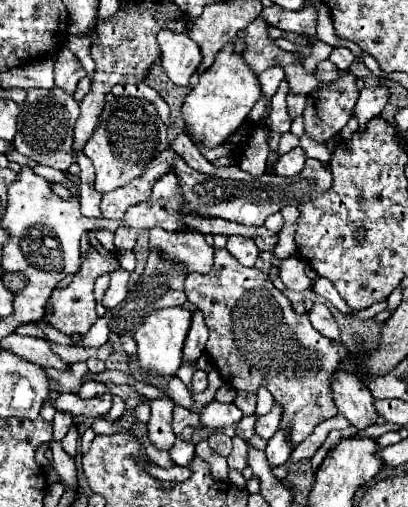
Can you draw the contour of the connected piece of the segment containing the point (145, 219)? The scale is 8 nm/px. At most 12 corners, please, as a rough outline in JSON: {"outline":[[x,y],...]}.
{"outline":[[176,174],[156,180],[148,202],[130,206],[114,232],[132,250],[142,230],[180,230],[178,214],[194,214]]}

